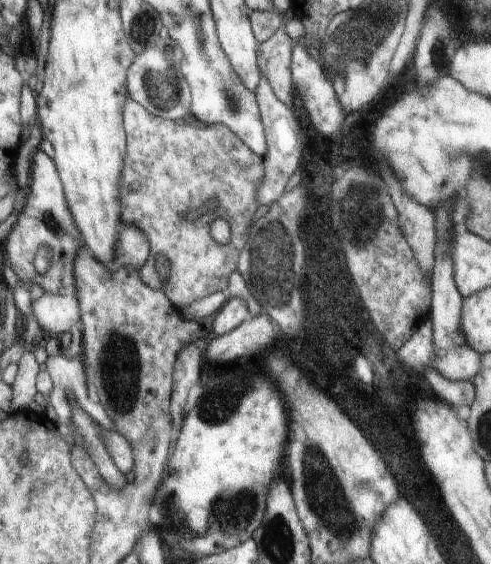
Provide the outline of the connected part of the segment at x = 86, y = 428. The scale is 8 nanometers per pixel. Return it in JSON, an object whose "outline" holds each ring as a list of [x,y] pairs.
{"outline":[[[70,406],[72,408],[72,422],[78,428],[78,432],[84,436],[86,444],[88,444],[88,456],[94,460],[94,464],[98,466],[98,472],[104,476],[104,480],[108,480],[110,486],[114,486],[116,490],[122,490],[122,486],[126,486],[124,474],[116,468],[116,464],[110,460],[108,450],[104,446],[104,442],[100,440],[98,434],[98,424],[92,420],[90,414],[86,414],[84,410],[80,410],[80,406]]]}

